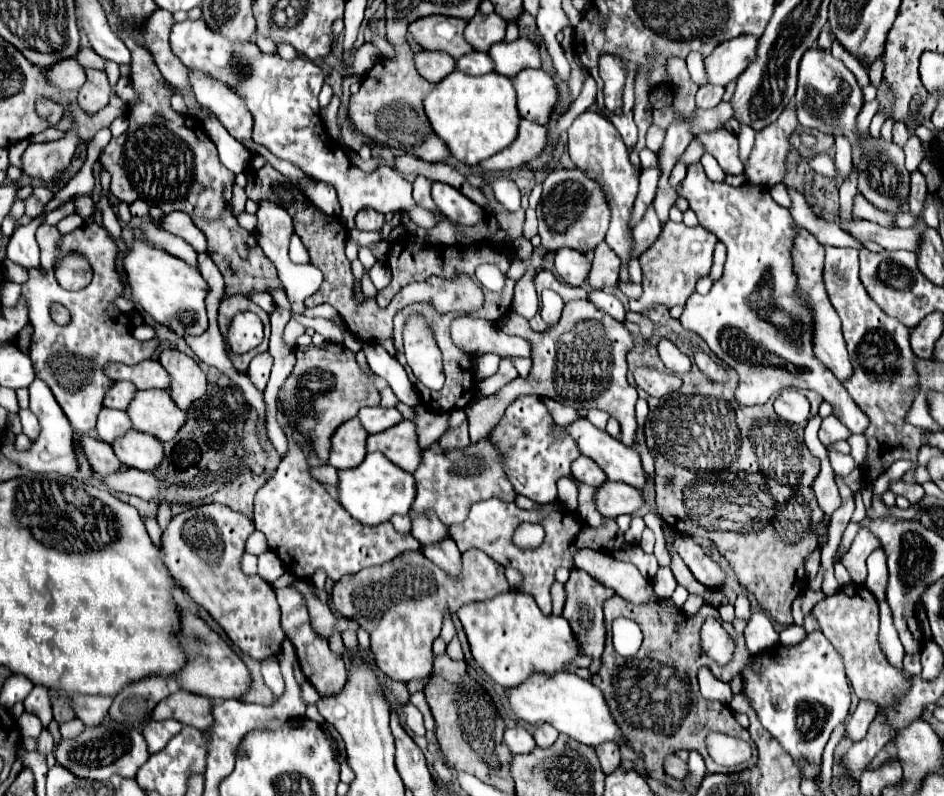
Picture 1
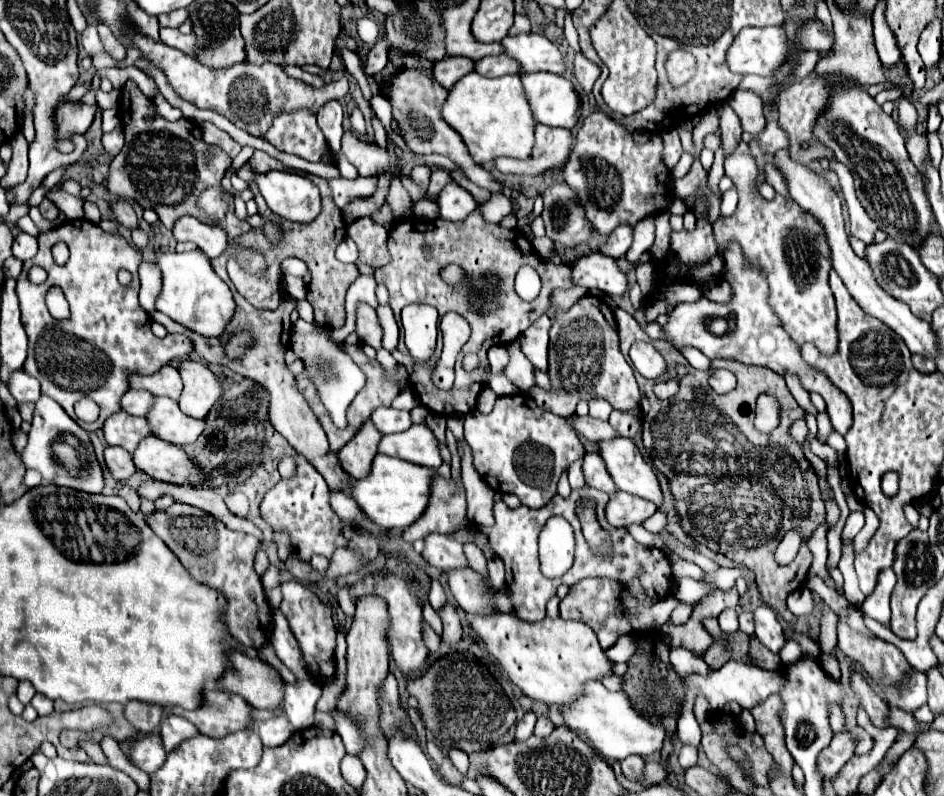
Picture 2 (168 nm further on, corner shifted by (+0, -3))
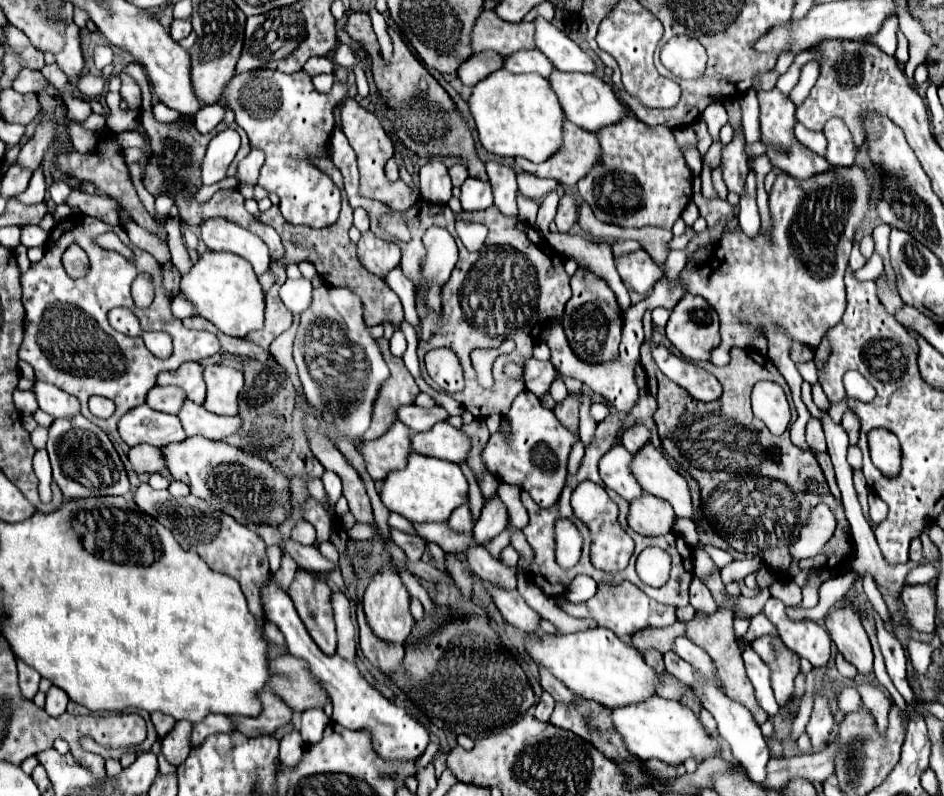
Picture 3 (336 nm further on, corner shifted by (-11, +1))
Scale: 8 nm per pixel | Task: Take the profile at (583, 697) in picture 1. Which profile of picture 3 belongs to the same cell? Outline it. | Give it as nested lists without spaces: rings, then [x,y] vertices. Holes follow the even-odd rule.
[[[651,698],[647,702],[631,704],[625,708],[613,708],[613,722],[617,732],[623,736],[627,748],[637,754],[641,760],[657,758],[665,764],[683,764],[687,758],[693,758],[697,762],[717,756],[719,742],[715,736],[711,736],[705,726],[699,722],[699,718],[693,714],[693,710],[679,700],[665,700],[665,698]]]

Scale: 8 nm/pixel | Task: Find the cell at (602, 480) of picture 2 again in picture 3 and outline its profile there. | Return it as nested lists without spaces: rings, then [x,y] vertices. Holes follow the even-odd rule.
[[[619,444],[611,452],[607,452],[599,462],[599,474],[603,484],[615,490],[627,502],[643,494],[643,488],[639,488],[639,482],[635,482],[635,476],[631,472],[631,460],[633,454]]]

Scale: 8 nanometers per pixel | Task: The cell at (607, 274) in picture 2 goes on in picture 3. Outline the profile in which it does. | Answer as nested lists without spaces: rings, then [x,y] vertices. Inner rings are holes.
[[[637,250],[621,256],[615,262],[615,266],[621,280],[639,294],[649,294],[655,288],[655,284],[665,276],[663,270],[645,250]]]

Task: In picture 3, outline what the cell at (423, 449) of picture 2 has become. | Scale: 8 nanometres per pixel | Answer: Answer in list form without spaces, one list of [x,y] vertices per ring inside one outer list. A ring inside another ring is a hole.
[[[439,422],[429,432],[413,436],[413,450],[425,456],[463,464],[471,452],[471,436],[461,428],[453,428],[449,422]]]

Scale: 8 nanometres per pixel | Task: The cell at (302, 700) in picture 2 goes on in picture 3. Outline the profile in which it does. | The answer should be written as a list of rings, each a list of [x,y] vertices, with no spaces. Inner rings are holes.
[[[311,708],[301,714],[301,738],[305,744],[317,744],[323,738],[323,730],[329,724],[329,718],[321,708]]]

